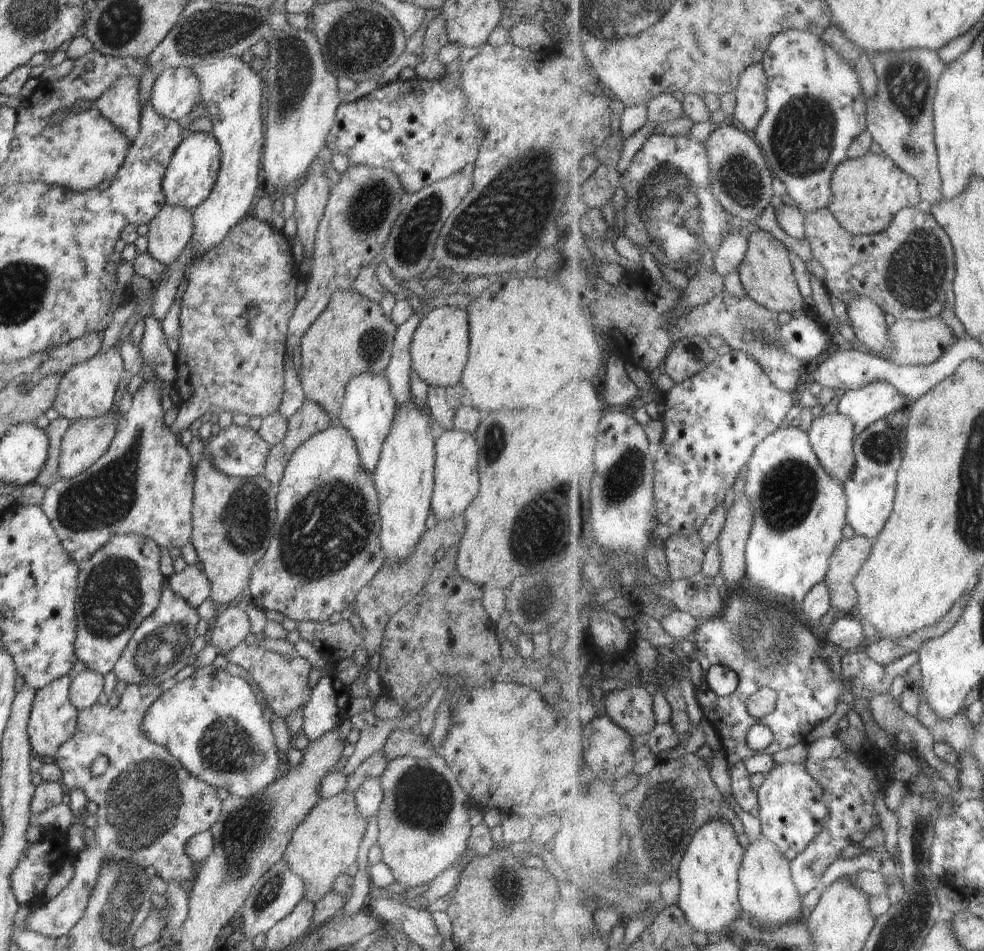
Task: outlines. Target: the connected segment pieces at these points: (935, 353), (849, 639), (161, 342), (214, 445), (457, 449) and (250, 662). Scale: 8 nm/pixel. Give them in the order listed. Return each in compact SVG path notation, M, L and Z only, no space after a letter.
M942 317L928 320L896 320L889 328L889 335L893 347L891 351L880 353L878 357L904 367L936 362L942 359L949 351L949 348L958 340L958 337L954 335L954 332L950 330L950 326L946 324L946 320L942 319Z
M846 614L837 619L828 634L828 642L846 648L849 652L862 649L864 638L864 624L856 614Z
M152 313L149 316L145 316L143 339L137 347L140 349L144 362L148 361L152 365L153 371L157 374L157 377L162 382L168 382L168 384L171 384L172 388L174 388L173 384L177 377L175 354L168 349L166 345L166 335L164 335L164 331L162 330L161 322L155 319Z
M232 423L225 429L220 429L215 437L210 437L207 441L206 455L220 472L238 478L263 476L271 447L248 424L239 427Z
M437 430L435 436L435 481L431 496L431 511L438 520L448 520L463 514L480 488L478 478L478 445L469 432Z
M242 641L226 656L228 662L244 668L250 673L253 682L262 690L264 700L273 710L274 716L285 719L290 712L304 708L310 698L311 689L308 687L308 674L312 667L304 657L293 659L284 658L281 654L266 650L256 644L247 646Z

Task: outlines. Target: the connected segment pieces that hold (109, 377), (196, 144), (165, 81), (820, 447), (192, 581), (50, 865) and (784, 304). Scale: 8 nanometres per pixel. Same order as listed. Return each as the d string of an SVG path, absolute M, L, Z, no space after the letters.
M113 346L108 352L98 353L93 359L77 364L62 375L53 407L59 416L71 421L102 416L112 410L112 405L116 402L116 388L123 377L129 377L129 374L124 368L119 350Z
M188 132L178 148L175 148L164 173L161 185L167 204L189 211L202 204L213 189L220 165L221 148L213 133Z
M190 67L167 68L154 81L149 101L165 119L179 121L201 100L200 85Z
M843 412L825 414L814 419L808 433L824 468L845 484L856 466L855 420Z
M188 565L180 573L168 577L170 588L195 609L211 596L210 581L198 565Z
M46 829L39 841L29 843L19 856L16 866L9 876L12 892L19 905L33 906L38 898L44 895L46 885L54 870L59 869L66 860L69 860L68 846L64 835Z
M752 229L749 234L749 251L739 268L739 276L748 295L764 306L778 311L787 319L791 312L802 310L807 298L800 292L786 243L778 240L772 232Z

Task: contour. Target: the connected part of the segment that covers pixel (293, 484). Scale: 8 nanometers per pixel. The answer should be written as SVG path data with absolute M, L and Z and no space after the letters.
M335 423L332 427L317 432L308 437L292 453L290 460L287 462L283 472L282 480L278 484L279 491L276 495L276 520L273 524L273 533L269 538L269 547L258 562L252 567L250 586L246 593L251 596L251 600L256 606L266 611L278 611L292 620L298 621L325 621L334 614L341 612L344 608L352 605L356 598L357 592L366 586L373 576L383 567L386 561L383 548L379 541L381 529L379 511L378 493L373 481L373 476L364 470L355 440L352 435L340 424Z

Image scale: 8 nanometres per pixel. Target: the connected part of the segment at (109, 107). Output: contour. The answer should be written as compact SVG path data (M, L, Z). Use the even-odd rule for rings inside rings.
M134 75L118 77L94 103L127 136L129 146L140 128L139 82Z

